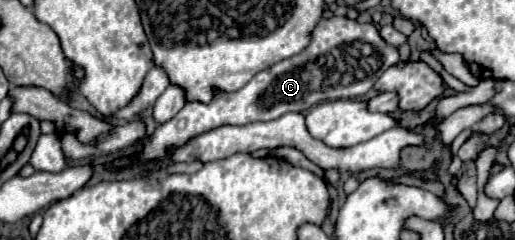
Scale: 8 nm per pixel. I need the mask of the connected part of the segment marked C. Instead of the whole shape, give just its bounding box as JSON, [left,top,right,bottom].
[141,16,399,158]

